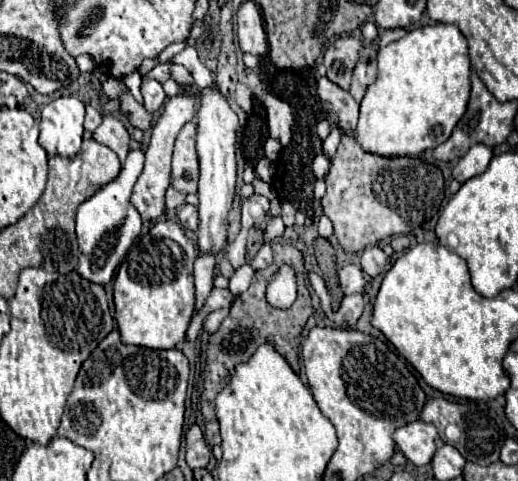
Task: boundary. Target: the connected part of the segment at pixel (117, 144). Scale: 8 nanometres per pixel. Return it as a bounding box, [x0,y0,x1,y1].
[93,114,129,162]

